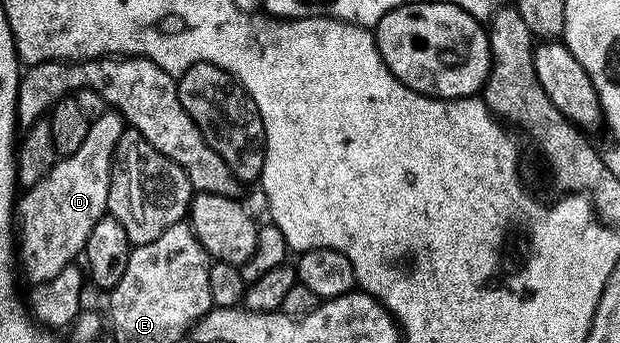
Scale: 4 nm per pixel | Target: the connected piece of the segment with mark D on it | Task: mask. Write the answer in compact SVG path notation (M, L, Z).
M112 110L91 120L83 146L75 154L60 157L55 167L20 197L19 268L24 279L26 276L33 284L47 282L84 253L87 234L107 215L113 151L126 127L121 113Z

